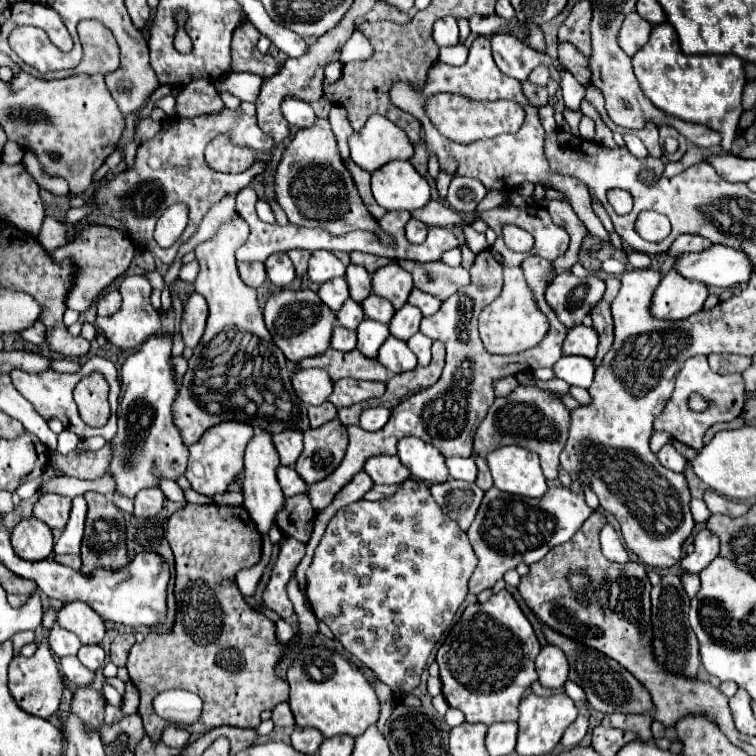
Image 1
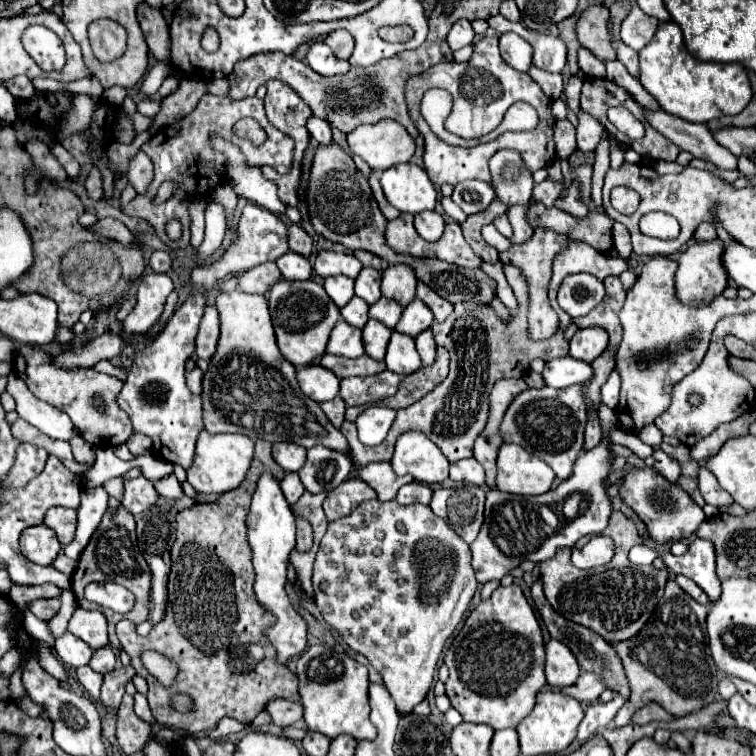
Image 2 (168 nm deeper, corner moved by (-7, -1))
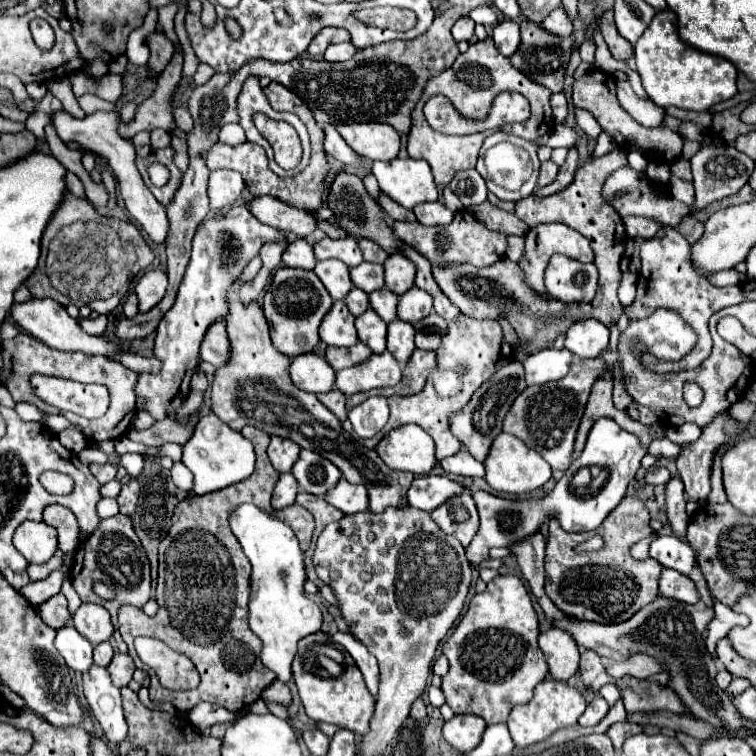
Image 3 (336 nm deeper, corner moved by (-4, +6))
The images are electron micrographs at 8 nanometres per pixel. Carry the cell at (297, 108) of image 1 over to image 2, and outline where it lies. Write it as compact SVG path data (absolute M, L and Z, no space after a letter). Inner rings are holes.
M313 116L313 118L307 122L307 128L309 128L311 136L313 136L319 144L329 146L329 144L333 142L333 136L331 136L331 126L327 124L327 120L319 120L319 118L315 118L315 116Z

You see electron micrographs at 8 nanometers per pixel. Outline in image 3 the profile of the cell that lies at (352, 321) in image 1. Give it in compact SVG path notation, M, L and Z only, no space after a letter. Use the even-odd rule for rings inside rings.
M354 287L354 289L346 295L344 303L346 303L346 307L350 309L350 313L352 313L354 317L358 317L358 315L362 315L362 313L368 309L368 295L366 295L362 289L356 289L356 287Z

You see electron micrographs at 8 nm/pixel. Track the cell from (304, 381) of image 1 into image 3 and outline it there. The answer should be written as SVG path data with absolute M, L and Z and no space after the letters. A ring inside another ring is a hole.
M316 353L294 357L290 365L290 377L296 387L314 395L334 389L334 369Z

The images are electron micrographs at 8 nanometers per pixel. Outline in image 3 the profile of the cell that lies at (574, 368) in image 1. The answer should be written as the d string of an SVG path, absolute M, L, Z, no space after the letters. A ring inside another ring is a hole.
M554 347L542 349L524 361L526 383L544 385L550 381L558 381L564 375L568 375L572 361L574 355L568 349L554 349Z

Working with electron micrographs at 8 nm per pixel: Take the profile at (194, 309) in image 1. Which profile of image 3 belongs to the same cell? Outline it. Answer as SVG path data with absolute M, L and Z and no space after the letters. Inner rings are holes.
M216 321L216 325L208 327L208 333L204 335L204 341L200 345L200 359L212 363L214 367L222 367L228 361L230 345L226 337L226 325L224 321Z

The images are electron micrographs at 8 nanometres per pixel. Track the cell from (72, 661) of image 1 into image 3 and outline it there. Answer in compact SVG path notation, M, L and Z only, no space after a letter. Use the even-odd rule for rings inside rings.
M92 665L88 673L82 673L82 687L90 711L98 719L106 739L118 745L126 737L128 729L122 713L120 689L112 685L108 671L98 665Z

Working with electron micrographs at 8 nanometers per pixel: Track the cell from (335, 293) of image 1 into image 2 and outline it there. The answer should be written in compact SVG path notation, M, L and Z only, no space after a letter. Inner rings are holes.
M329 276L329 278L325 278L323 286L325 286L327 294L331 296L331 300L339 308L343 308L353 298L353 294L355 294L353 292L353 280L347 278L347 276Z

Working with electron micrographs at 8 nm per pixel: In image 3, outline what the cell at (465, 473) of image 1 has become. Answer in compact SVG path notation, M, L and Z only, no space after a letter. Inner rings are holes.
M462 449L460 453L446 457L444 461L440 461L442 469L450 475L460 475L460 477L484 477L484 465L480 461L476 461L466 449Z

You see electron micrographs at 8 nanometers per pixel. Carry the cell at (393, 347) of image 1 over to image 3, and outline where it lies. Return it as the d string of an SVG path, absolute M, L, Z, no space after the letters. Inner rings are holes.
M392 321L388 323L388 351L394 355L396 361L406 363L414 353L414 327L406 321Z

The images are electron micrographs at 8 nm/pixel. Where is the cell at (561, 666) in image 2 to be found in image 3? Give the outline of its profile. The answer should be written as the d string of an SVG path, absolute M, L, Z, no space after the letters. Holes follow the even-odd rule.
M550 627L548 631L540 633L540 649L554 679L568 681L578 671L580 653L570 633L558 627Z

